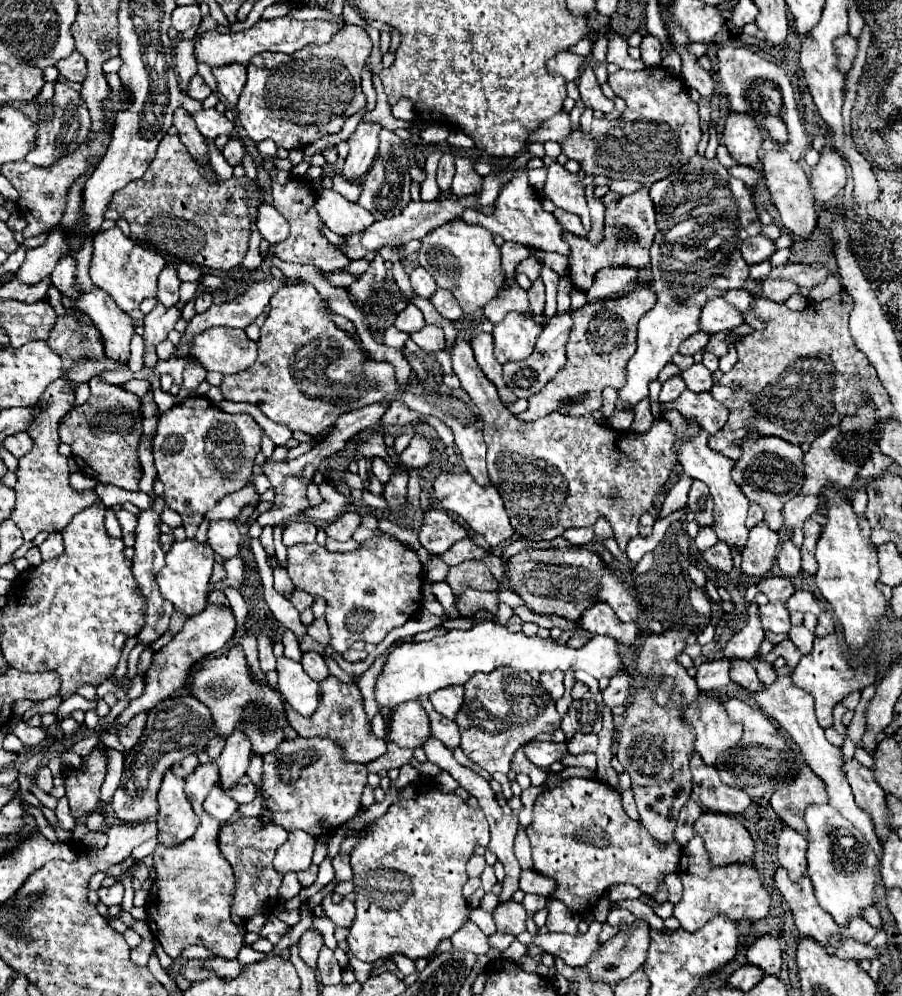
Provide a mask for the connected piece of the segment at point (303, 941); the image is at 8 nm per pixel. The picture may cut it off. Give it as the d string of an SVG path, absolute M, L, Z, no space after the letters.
M308 929L308 931L300 937L300 941L298 941L300 957L302 957L302 961L304 961L310 969L316 969L316 961L318 961L318 953L320 953L322 945L324 945L322 937L320 937L316 931L312 931L312 929Z

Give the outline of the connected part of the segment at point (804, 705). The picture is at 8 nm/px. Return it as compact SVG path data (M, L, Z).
M779 675L770 687L762 689L758 693L758 703L756 703L768 717L774 717L782 729L788 731L788 735L796 741L796 745L800 747L808 767L824 781L826 785L826 793L828 793L828 805L836 807L846 819L850 819L866 837L866 841L870 843L870 847L874 849L876 857L882 859L882 853L884 853L884 845L880 841L880 837L876 835L876 829L874 829L874 821L872 817L862 809L858 807L858 803L854 801L852 797L852 791L850 791L850 785L848 785L848 779L844 777L842 769L840 769L840 749L836 749L834 745L828 743L828 739L824 737L824 729L818 725L816 721L816 715L814 715L814 701L812 701L812 695L806 693L804 689L798 689L790 676Z

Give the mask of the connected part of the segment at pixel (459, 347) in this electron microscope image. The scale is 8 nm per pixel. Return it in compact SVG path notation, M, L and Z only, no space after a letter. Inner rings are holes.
M460 335L456 339L456 345L450 357L452 357L454 373L462 383L462 389L472 397L472 401L480 409L480 415L484 421L484 429L482 429L484 441L488 445L488 457L486 457L488 475L504 501L512 527L530 541L550 541L562 535L570 527L594 525L596 519L604 515L614 529L618 547L626 551L628 541L638 535L640 515L644 515L652 507L656 493L666 483L676 463L676 453L672 449L674 437L672 437L672 429L668 429L668 423L660 419L660 421L654 421L650 431L642 435L632 435L628 431L616 431L606 425L600 425L592 415L570 417L570 415L552 411L550 415L540 417L536 421L520 421L502 405L496 385L488 381L488 377L480 371L480 367L474 361L470 343ZM612 491L616 491L618 495L614 505L608 503L608 497Z

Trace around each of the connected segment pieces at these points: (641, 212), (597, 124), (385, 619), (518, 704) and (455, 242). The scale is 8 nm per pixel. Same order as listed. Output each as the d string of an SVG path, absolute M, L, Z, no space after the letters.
M640 189L632 195L618 195L614 191L608 191L602 197L602 203L606 207L606 221L604 221L604 239L594 245L586 237L578 237L574 233L564 233L564 241L570 245L570 271L568 279L574 289L588 291L594 283L594 275L604 267L634 267L644 269L650 265L650 247L654 243L654 237L658 233L656 229L656 209L650 199L648 189Z
M652 67L644 71L620 69L608 75L607 82L615 95L626 102L626 111L622 113L622 117L610 121L594 121L588 135L576 129L574 133L570 133L568 141L562 143L562 153L568 159L578 161L586 175L604 175L608 179L632 179L650 187L652 183L676 173L696 155L696 147L702 137L698 103L690 101L688 87L682 81L678 81L678 77L672 77L664 67Z
M384 533L368 539L360 549L348 551L348 553L332 553L332 551L328 551L326 547L320 547L318 543L310 543L310 545L298 543L298 545L292 545L292 547L288 547L288 567L286 567L286 569L288 569L288 575L290 575L290 579L294 581L294 585L296 585L298 589L308 591L308 593L314 595L314 597L320 595L320 597L326 599L326 603L328 603L328 607L326 607L326 621L328 621L330 635L332 635L330 645L332 645L332 649L334 649L336 653L340 653L340 655L342 655L346 649L350 649L352 643L358 641L358 639L362 639L362 641L366 641L366 643L380 643L380 641L388 635L388 631L392 631L392 629L396 629L396 627L402 627L402 625L404 625L416 611L420 611L420 607L422 607L422 563L418 561L418 557L416 557L416 553L414 553L412 549L404 547L404 545L402 545L400 541L396 541L396 539L386 537Z
M496 667L492 673L474 673L464 685L464 703L456 715L462 733L462 751L488 773L508 773L516 749L540 733L554 733L562 717L546 689L526 671Z
M462 219L432 229L420 243L418 261L434 277L438 287L452 291L464 313L474 313L484 307L500 287L500 247L494 243L488 229Z

